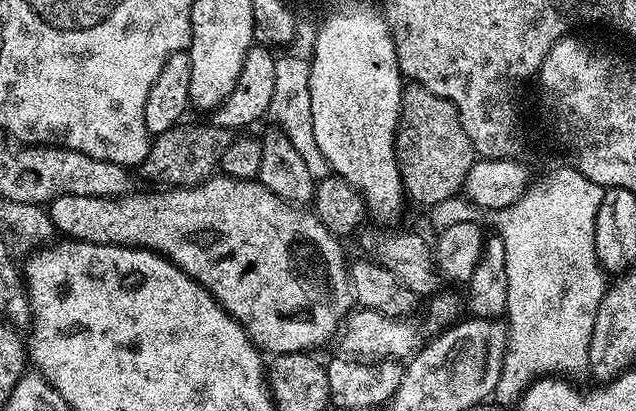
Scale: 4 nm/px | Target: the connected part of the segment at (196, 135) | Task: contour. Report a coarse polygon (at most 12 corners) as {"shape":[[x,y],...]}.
{"shape":[[181,122],[152,139],[145,179],[187,187],[212,175],[234,131]]}

